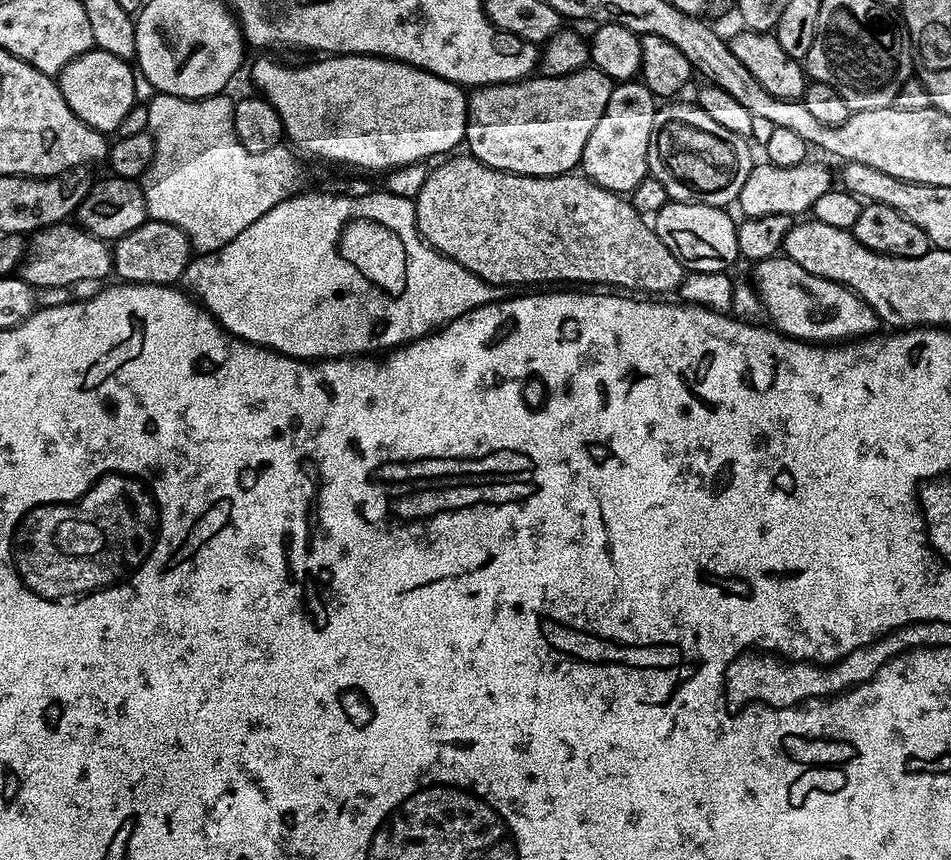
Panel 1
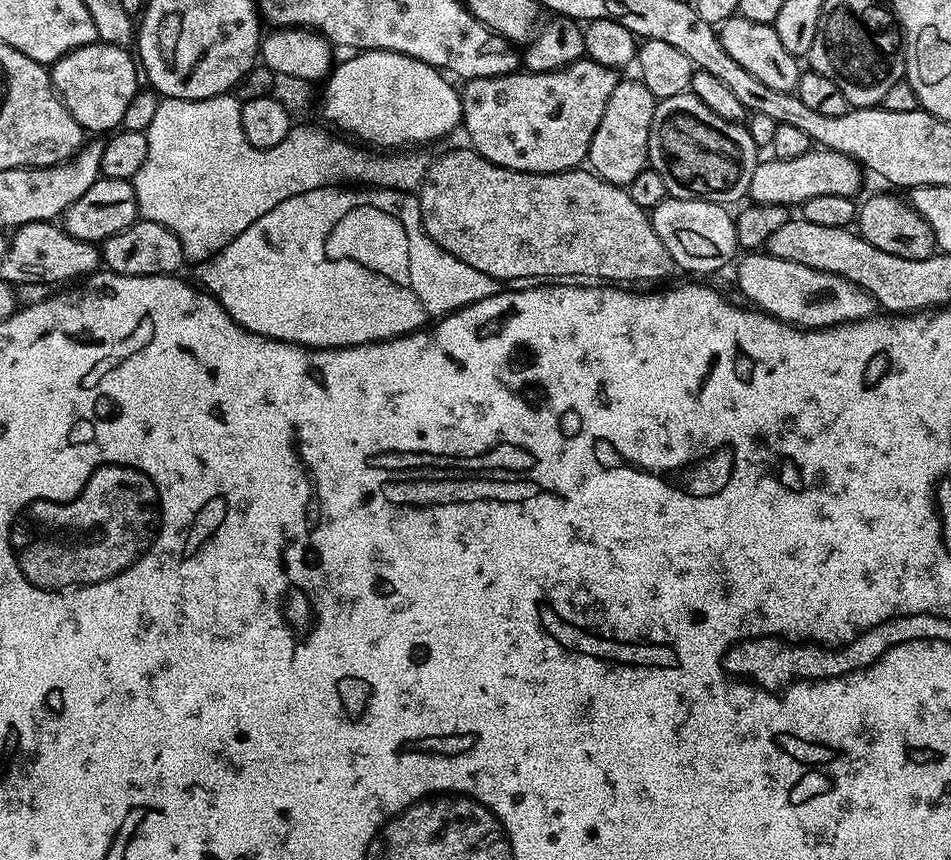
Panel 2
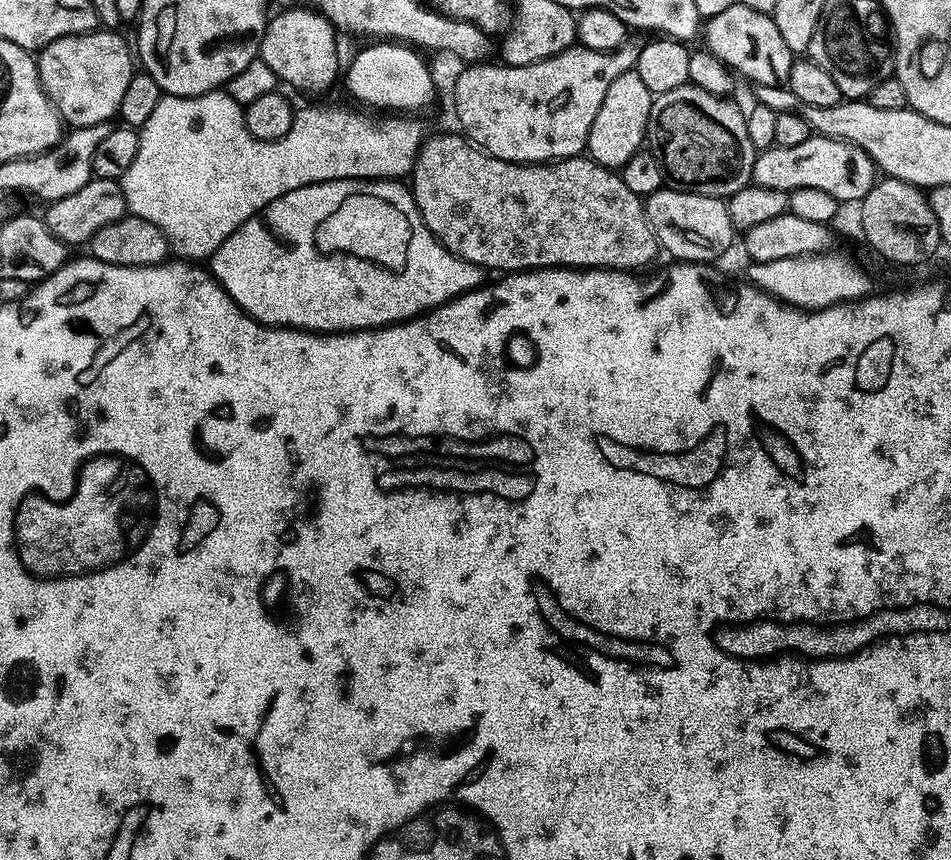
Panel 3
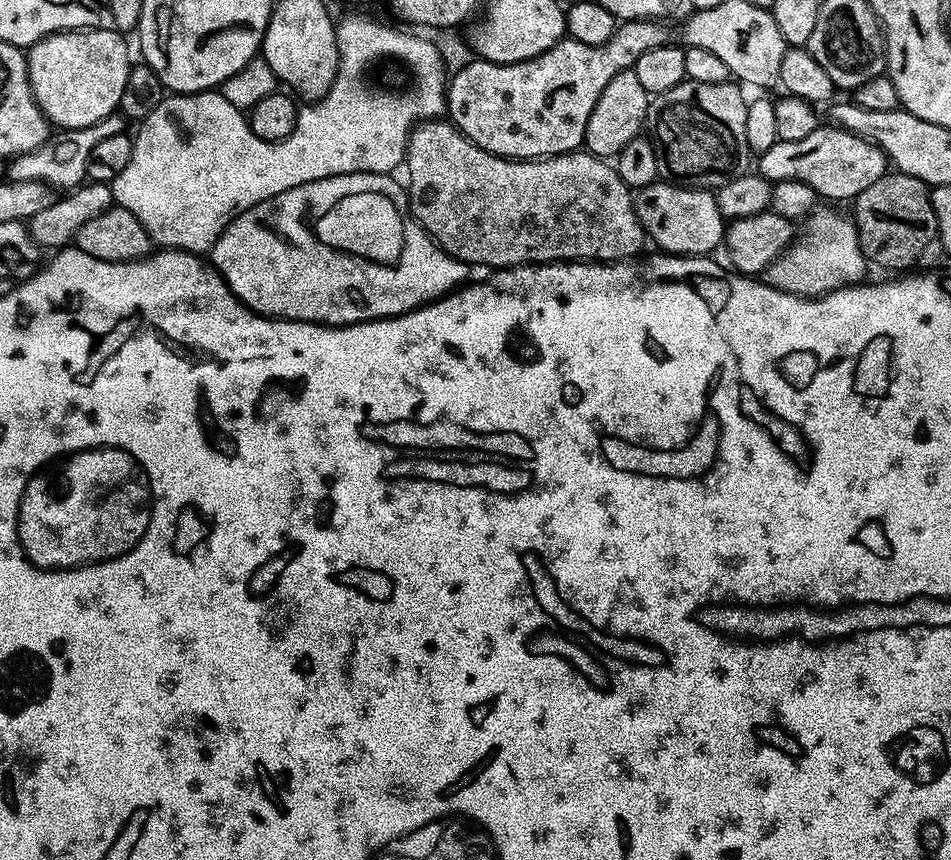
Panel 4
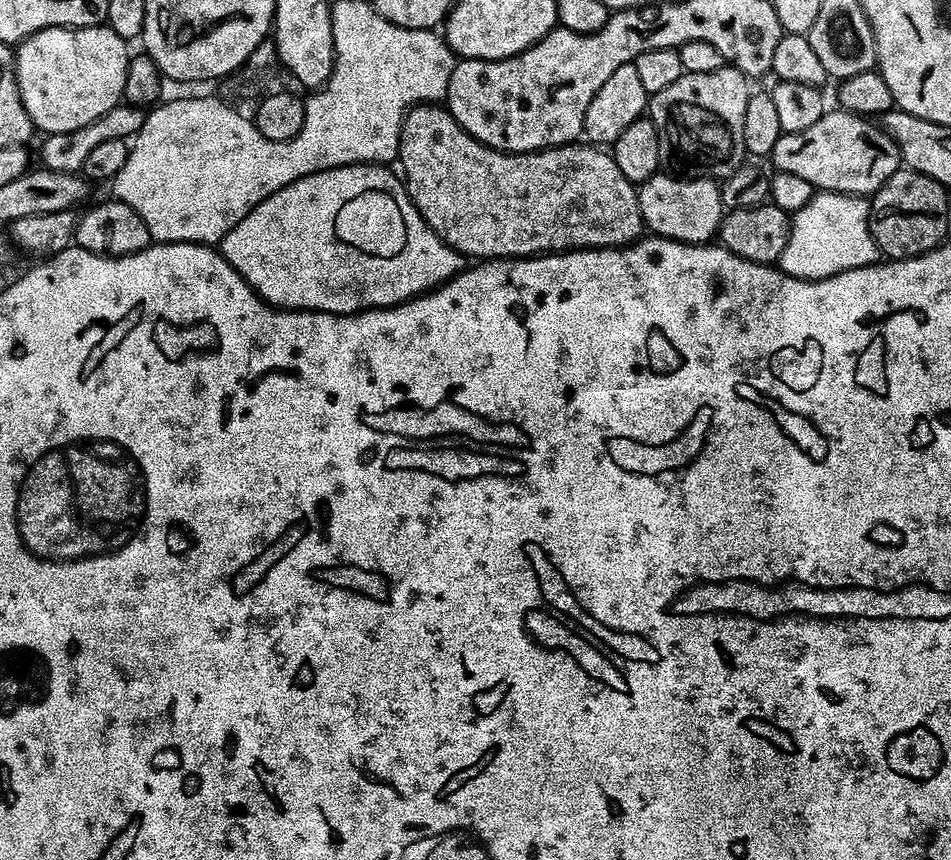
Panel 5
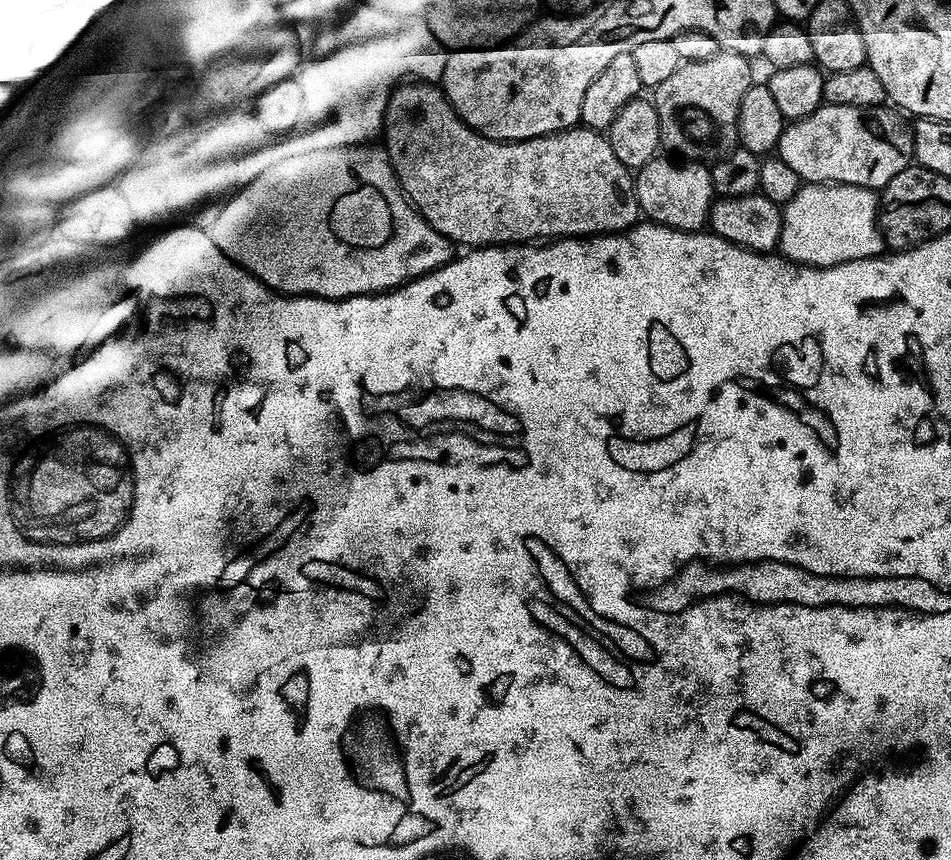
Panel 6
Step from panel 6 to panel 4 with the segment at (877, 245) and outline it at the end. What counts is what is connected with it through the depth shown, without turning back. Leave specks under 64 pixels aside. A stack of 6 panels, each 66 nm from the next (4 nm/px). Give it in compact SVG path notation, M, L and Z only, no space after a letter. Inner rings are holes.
M820 210L807 224L808 237L804 244L793 243L788 251L769 266L766 273L767 283L795 296L815 298L846 288L850 284L861 283L867 277L864 275L868 272L870 260L860 242L860 230L851 215L843 216L840 212Z

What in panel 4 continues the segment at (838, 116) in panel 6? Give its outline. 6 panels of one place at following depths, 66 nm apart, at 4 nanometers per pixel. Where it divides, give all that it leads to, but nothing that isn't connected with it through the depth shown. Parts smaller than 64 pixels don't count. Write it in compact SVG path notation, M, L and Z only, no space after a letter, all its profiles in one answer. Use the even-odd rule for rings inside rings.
M821 126L799 142L777 140L770 150L759 153L759 175L766 180L797 180L809 184L820 198L855 201L885 176L890 161L877 144L863 140L839 126Z

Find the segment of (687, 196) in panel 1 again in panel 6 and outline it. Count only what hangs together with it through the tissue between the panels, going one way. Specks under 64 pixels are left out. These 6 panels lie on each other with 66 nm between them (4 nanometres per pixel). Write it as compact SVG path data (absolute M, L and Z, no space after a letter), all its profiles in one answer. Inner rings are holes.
M721 51L714 58L708 58L706 62L690 62L689 64L681 63L678 70L674 70L674 74L670 74L670 78L666 78L666 82L662 82L654 90L654 103L658 114L658 122L661 124L660 142L665 149L669 148L671 155L676 158L683 158L688 162L715 162L724 159L733 148L737 147L740 135L738 134L738 110L742 106L742 94L746 94L746 90L751 88L754 83L752 77L752 68L749 57L740 56L736 52Z

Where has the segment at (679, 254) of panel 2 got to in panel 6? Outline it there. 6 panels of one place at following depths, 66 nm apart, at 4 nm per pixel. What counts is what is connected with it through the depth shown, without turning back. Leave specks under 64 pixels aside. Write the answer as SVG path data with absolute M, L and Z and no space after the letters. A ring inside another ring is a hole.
M652 159L635 173L640 211L649 221L665 224L667 228L676 228L679 232L699 232L708 224L708 213L714 203L711 171L700 162L667 159Z

